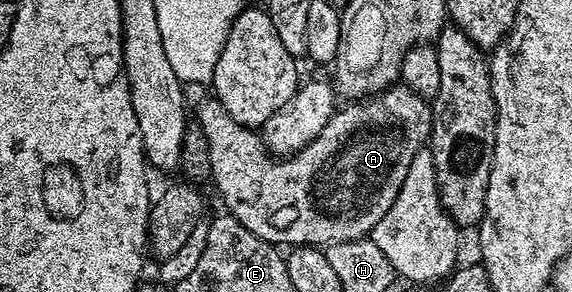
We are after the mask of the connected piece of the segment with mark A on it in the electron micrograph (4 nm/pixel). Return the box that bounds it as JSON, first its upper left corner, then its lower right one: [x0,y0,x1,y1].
[195,84,433,248]

